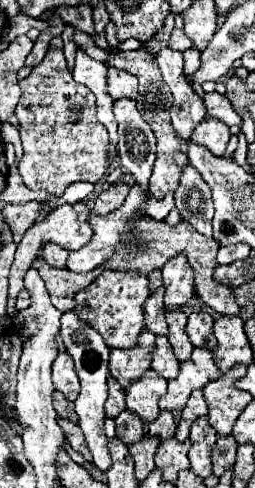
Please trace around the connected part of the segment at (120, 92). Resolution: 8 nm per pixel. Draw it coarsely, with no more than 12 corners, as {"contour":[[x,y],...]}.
{"contour":[[110,66],[108,94],[138,98],[136,76]]}

